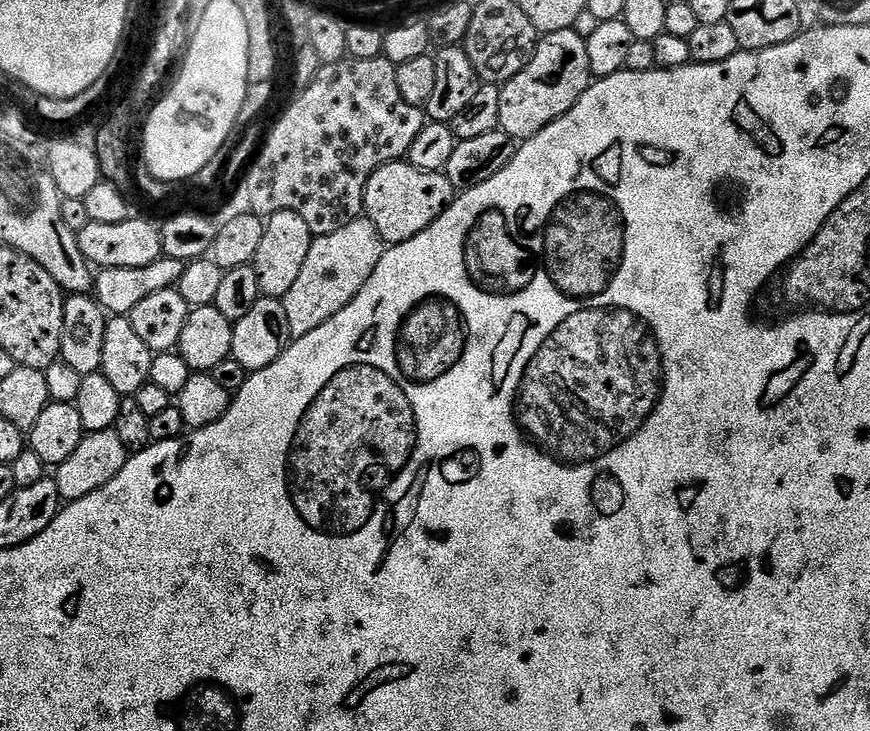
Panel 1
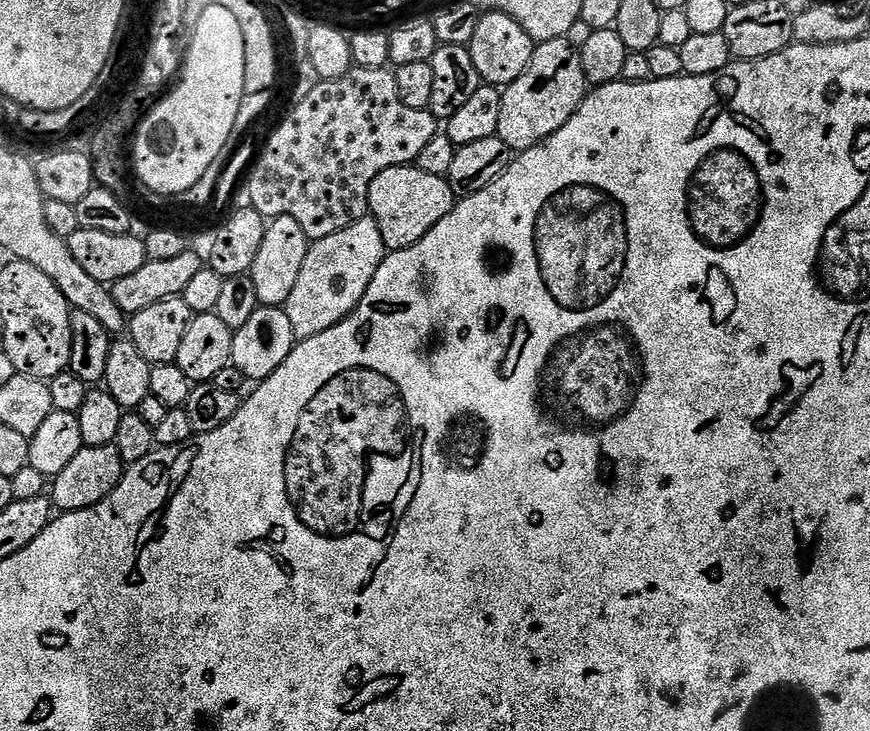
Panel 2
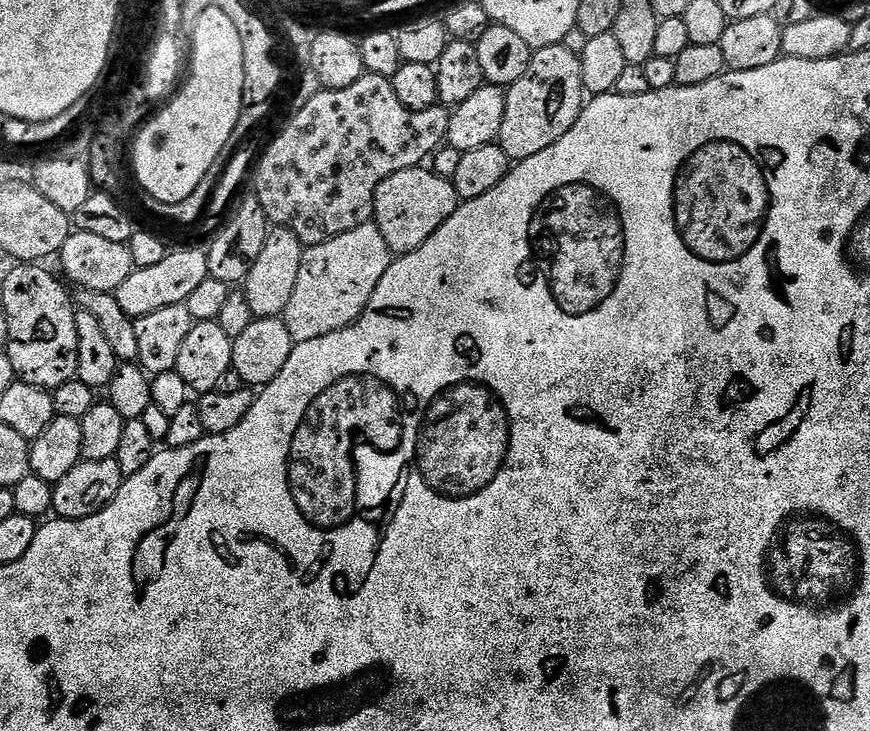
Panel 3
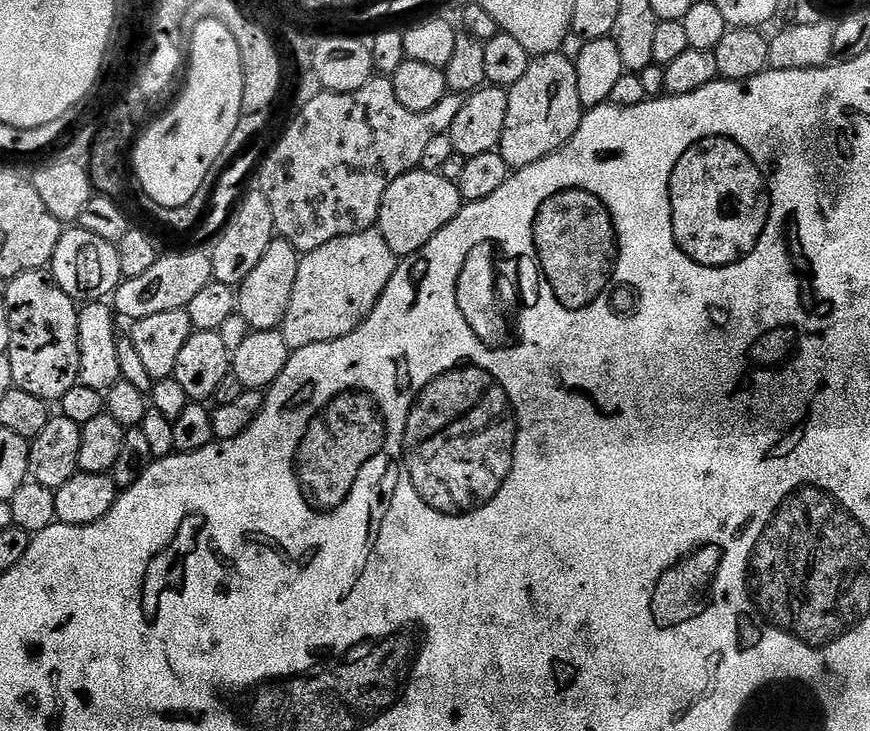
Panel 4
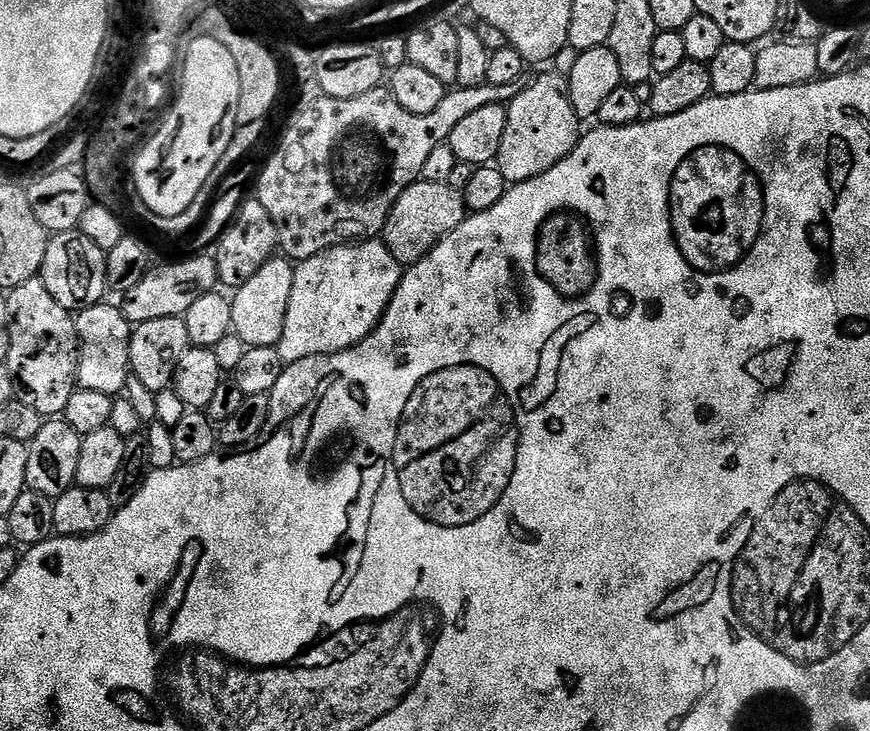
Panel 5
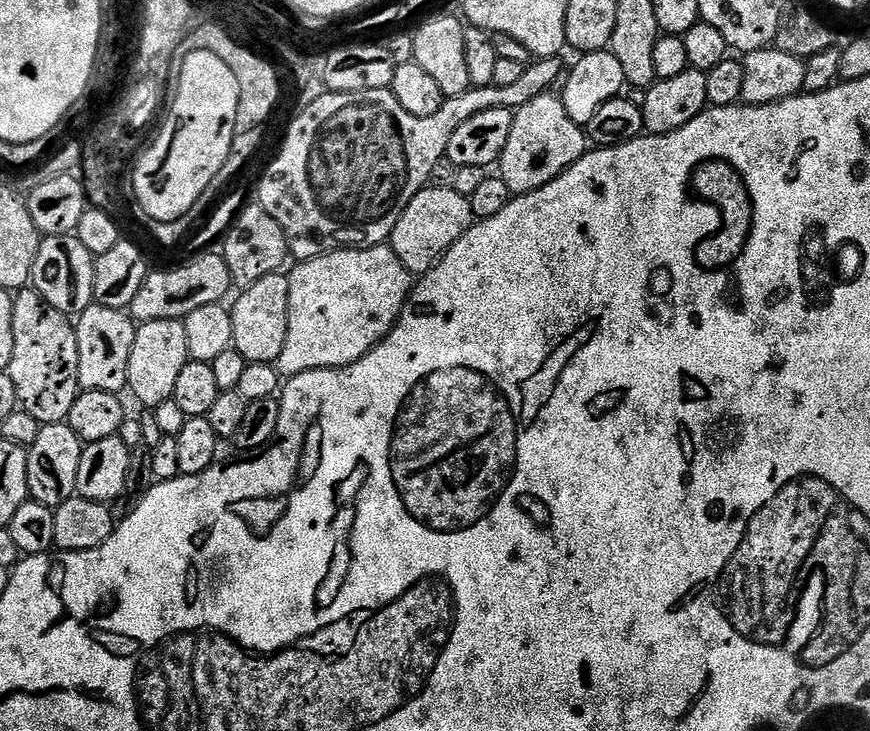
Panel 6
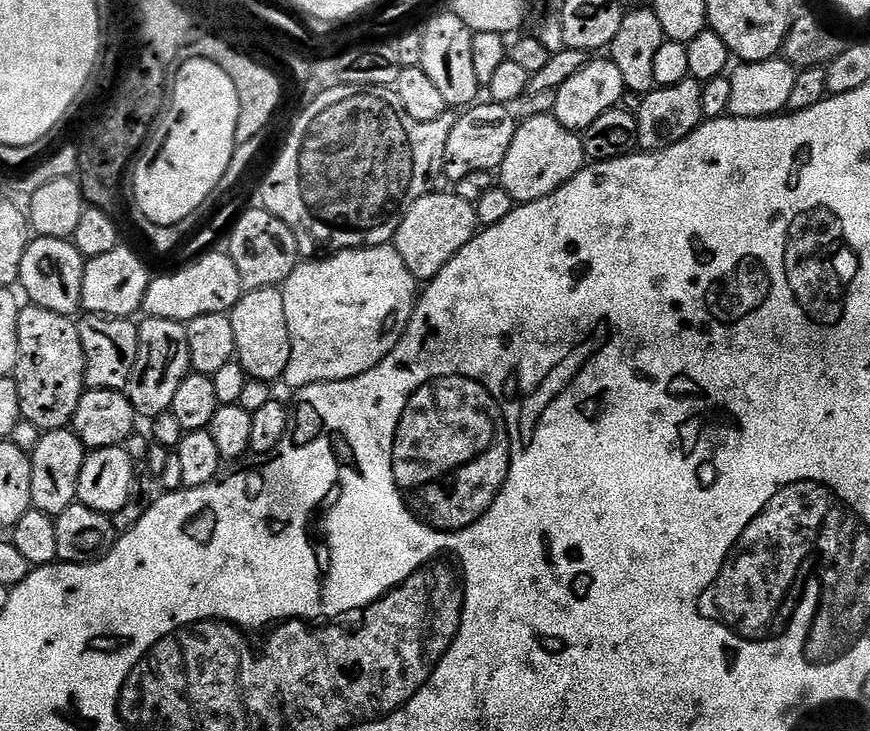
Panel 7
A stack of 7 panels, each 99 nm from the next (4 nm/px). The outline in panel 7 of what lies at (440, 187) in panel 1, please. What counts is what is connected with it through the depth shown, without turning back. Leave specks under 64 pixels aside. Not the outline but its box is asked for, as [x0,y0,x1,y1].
[394,191,478,282]

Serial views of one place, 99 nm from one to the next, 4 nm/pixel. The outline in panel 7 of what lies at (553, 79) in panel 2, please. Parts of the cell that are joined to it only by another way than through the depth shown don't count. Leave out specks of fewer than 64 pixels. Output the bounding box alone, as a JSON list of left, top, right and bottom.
[498,114,585,204]

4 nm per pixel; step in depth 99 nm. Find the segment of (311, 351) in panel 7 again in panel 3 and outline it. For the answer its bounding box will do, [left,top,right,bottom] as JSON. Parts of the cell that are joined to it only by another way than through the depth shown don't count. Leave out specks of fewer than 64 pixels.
[282,222,394,342]

